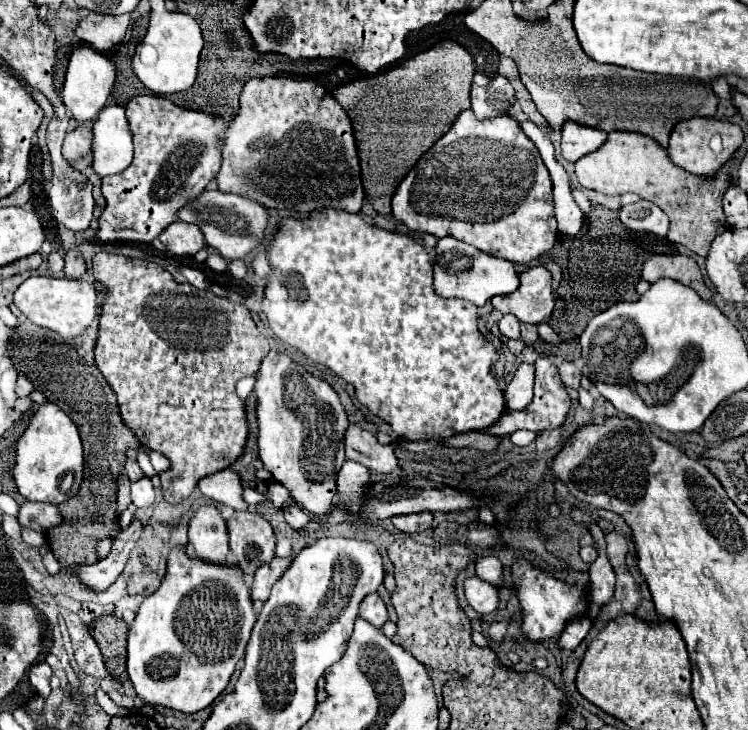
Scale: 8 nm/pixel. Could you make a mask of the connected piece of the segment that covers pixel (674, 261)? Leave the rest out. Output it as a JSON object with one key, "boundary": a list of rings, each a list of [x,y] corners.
{"boundary":[[[654,254],[644,262],[642,278],[648,282],[656,282],[660,278],[676,278],[682,284],[694,288],[704,300],[710,300],[712,292],[704,284],[702,272],[692,256],[686,254]]]}

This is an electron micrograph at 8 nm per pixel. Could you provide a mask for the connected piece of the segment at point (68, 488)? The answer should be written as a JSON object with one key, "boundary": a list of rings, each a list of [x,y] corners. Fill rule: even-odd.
{"boundary":[[[42,404],[16,444],[16,466],[12,476],[20,494],[30,502],[60,504],[76,496],[83,480],[83,470],[84,454],[78,428],[56,404]]]}

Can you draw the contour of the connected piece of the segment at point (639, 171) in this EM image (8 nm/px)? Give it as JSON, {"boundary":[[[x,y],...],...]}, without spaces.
{"boundary":[[[610,132],[600,150],[594,150],[590,156],[576,162],[576,176],[588,190],[610,196],[634,192],[640,198],[658,204],[668,214],[672,224],[668,240],[684,244],[698,256],[706,256],[712,240],[722,230],[722,222],[726,222],[722,212],[722,194],[730,184],[730,166],[732,160],[714,176],[714,180],[706,182],[674,166],[668,152],[650,136],[636,132]]]}

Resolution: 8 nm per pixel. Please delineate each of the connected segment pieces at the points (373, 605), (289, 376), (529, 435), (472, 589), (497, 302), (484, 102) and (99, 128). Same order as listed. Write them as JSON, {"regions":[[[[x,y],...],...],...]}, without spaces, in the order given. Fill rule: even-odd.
{"regions":[[[[374,592],[370,596],[366,596],[360,604],[360,616],[364,620],[368,620],[372,626],[382,628],[382,624],[388,620],[388,612],[386,612],[386,604],[380,600],[380,596]]],[[[278,350],[264,358],[254,394],[258,398],[258,452],[264,468],[290,490],[296,502],[324,516],[336,500],[336,474],[344,464],[348,414],[338,394],[328,382],[314,378]]],[[[520,430],[520,432],[512,432],[510,434],[510,442],[514,444],[514,446],[528,446],[530,442],[534,442],[534,438],[536,438],[536,434],[534,432],[530,432],[530,430]]],[[[476,576],[464,580],[464,594],[466,594],[468,604],[478,614],[490,614],[498,606],[498,590],[492,584],[488,584]]],[[[544,266],[520,274],[520,288],[506,296],[494,296],[492,306],[502,314],[514,314],[524,324],[540,324],[554,308],[552,276]]],[[[502,76],[490,80],[488,86],[472,84],[470,90],[472,110],[478,118],[492,118],[498,114],[508,114],[514,104],[514,88]]],[[[112,104],[106,106],[94,122],[94,172],[104,178],[118,174],[132,162],[132,136],[126,120],[126,108]]]]}

